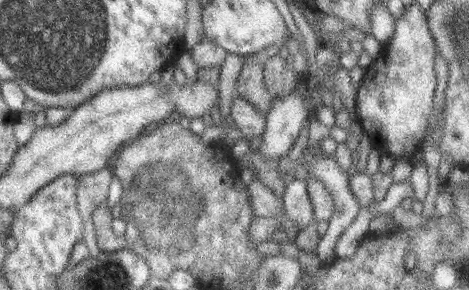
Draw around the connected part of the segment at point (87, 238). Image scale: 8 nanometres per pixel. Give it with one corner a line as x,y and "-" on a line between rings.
107,166
94,173
78,176
75,181
76,208
82,220
81,241
85,244
89,257
95,257
99,253
91,221
92,212
105,202
111,177
112,173

